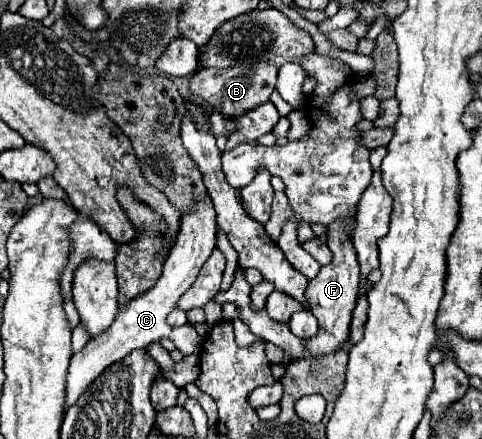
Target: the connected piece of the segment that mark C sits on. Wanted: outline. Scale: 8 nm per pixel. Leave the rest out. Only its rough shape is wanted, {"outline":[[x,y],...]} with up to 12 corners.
{"outline":[[197,202],[157,284],[73,354],[67,406],[113,362],[171,338],[169,312],[215,248]]}

